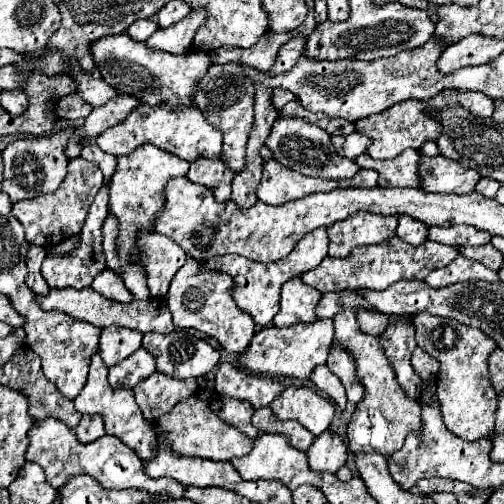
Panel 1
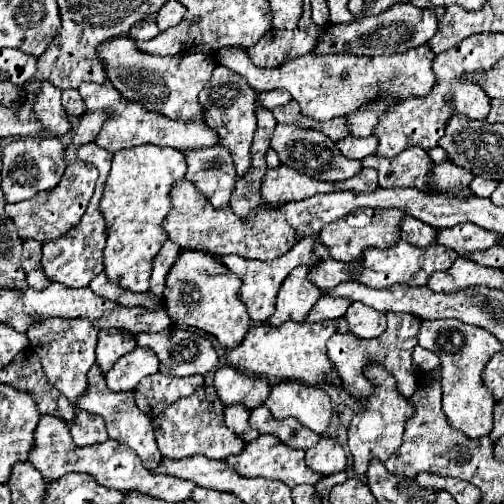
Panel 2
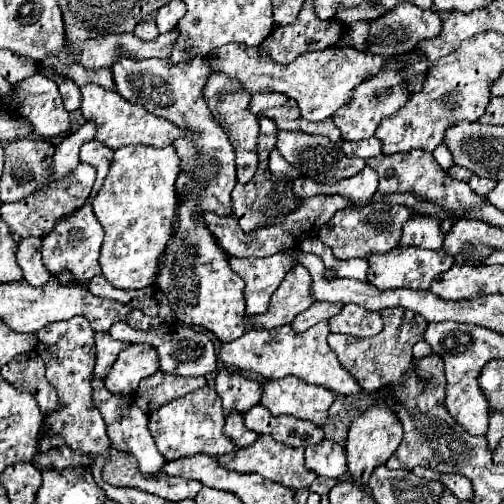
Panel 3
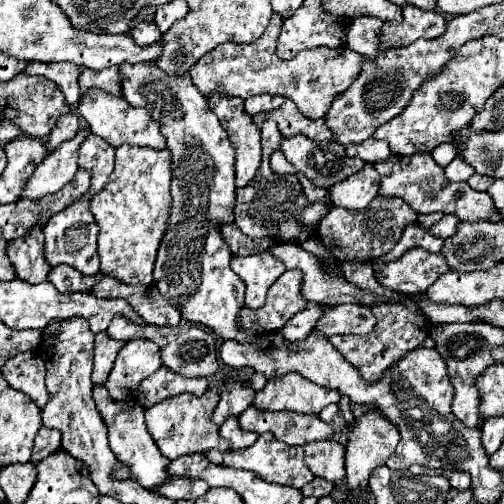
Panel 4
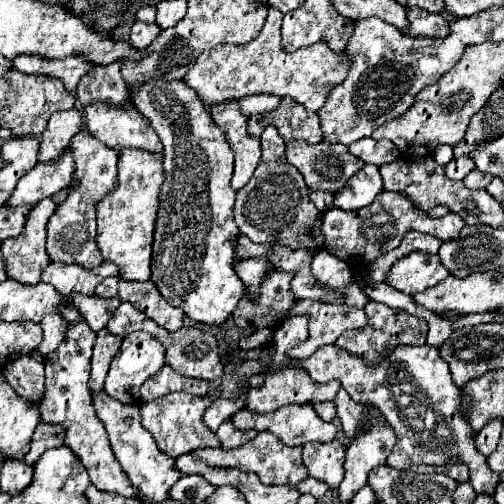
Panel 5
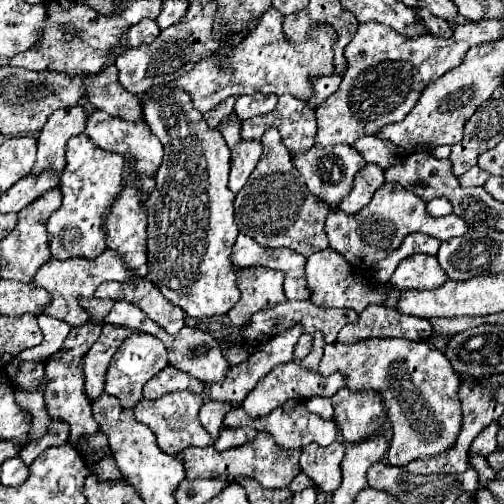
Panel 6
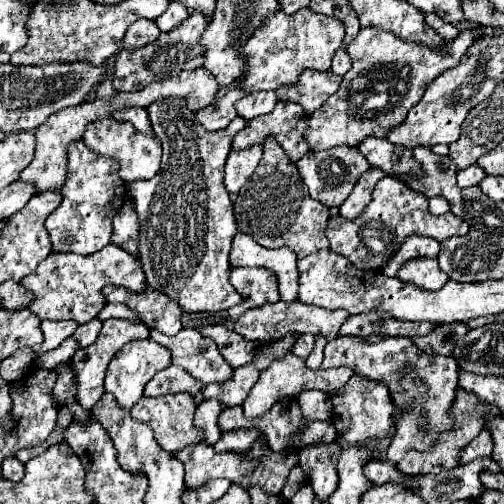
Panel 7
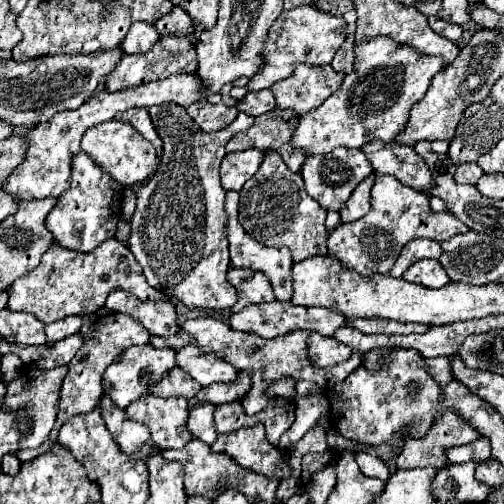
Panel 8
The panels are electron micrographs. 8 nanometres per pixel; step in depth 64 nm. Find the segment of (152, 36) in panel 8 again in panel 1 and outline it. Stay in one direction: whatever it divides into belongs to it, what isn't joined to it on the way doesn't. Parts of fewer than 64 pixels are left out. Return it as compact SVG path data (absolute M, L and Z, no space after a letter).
M140 18L140 20L136 20L136 22L128 28L128 36L134 38L134 40L138 40L138 42L144 42L144 40L148 40L148 38L152 36L152 32L156 32L156 28L158 28L158 24L156 24L154 20L150 20L150 18Z

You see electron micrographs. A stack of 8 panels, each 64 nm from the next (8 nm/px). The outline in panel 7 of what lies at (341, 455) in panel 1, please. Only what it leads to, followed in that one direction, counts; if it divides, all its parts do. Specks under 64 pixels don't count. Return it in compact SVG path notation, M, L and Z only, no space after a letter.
M322 444L322 446L306 446L300 452L300 468L304 470L314 494L324 502L338 488L338 472L336 464L342 454L342 446Z

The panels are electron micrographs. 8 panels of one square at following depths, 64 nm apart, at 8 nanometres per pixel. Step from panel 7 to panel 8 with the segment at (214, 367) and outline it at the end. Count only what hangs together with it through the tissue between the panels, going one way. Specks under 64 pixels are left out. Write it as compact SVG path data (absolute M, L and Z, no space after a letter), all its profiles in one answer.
M188 332L176 334L172 338L150 336L150 342L158 348L170 346L176 352L176 366L186 370L192 378L196 378L202 386L210 386L214 382L228 382L236 378L236 370L224 362L214 352L202 352Z

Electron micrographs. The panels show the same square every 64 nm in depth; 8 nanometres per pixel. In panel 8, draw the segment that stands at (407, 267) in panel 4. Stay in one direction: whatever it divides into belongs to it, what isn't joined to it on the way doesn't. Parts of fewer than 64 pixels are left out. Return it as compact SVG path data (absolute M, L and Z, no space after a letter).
M418 260L402 274L402 278L426 288L442 288L450 282L448 274L444 272L438 260Z

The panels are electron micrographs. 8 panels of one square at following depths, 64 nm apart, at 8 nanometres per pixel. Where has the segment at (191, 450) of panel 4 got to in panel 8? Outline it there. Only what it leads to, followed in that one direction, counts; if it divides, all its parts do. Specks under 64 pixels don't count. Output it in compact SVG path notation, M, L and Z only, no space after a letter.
M152 394L142 396L126 408L130 420L142 422L152 430L152 440L162 450L180 450L194 438L186 428L188 412L190 404L186 398L158 398Z

